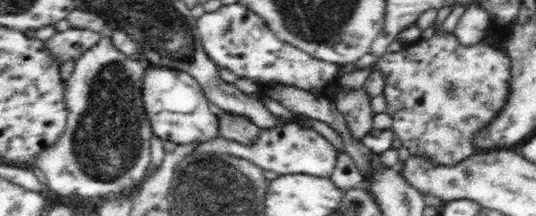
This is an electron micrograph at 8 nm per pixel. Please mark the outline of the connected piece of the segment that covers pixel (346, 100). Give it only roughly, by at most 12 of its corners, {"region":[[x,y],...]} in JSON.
{"region":[[363,87],[339,89],[335,106],[349,133],[362,141],[374,129],[371,97]]}

